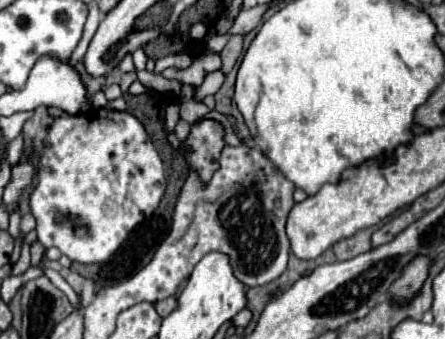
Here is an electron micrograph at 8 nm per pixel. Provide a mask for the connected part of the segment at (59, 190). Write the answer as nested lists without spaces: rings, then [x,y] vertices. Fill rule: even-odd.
[[[110,108],[56,118],[48,128],[48,144],[40,154],[38,166],[38,182],[28,196],[30,212],[36,218],[38,240],[44,248],[56,246],[70,260],[82,264],[106,262],[134,226],[152,216],[166,190],[164,164],[144,126],[130,112],[116,112]]]

